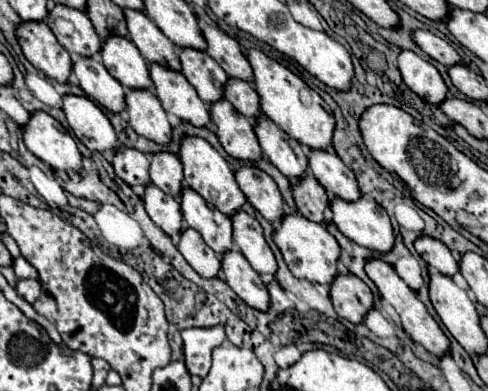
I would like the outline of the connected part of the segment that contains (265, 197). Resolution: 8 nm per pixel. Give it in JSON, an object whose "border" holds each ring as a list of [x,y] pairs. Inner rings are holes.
{"border":[[[244,165],[234,173],[234,177],[236,177],[240,191],[246,195],[248,203],[264,219],[268,219],[272,223],[284,215],[282,195],[278,191],[274,179],[266,171],[258,169],[254,165]]]}

